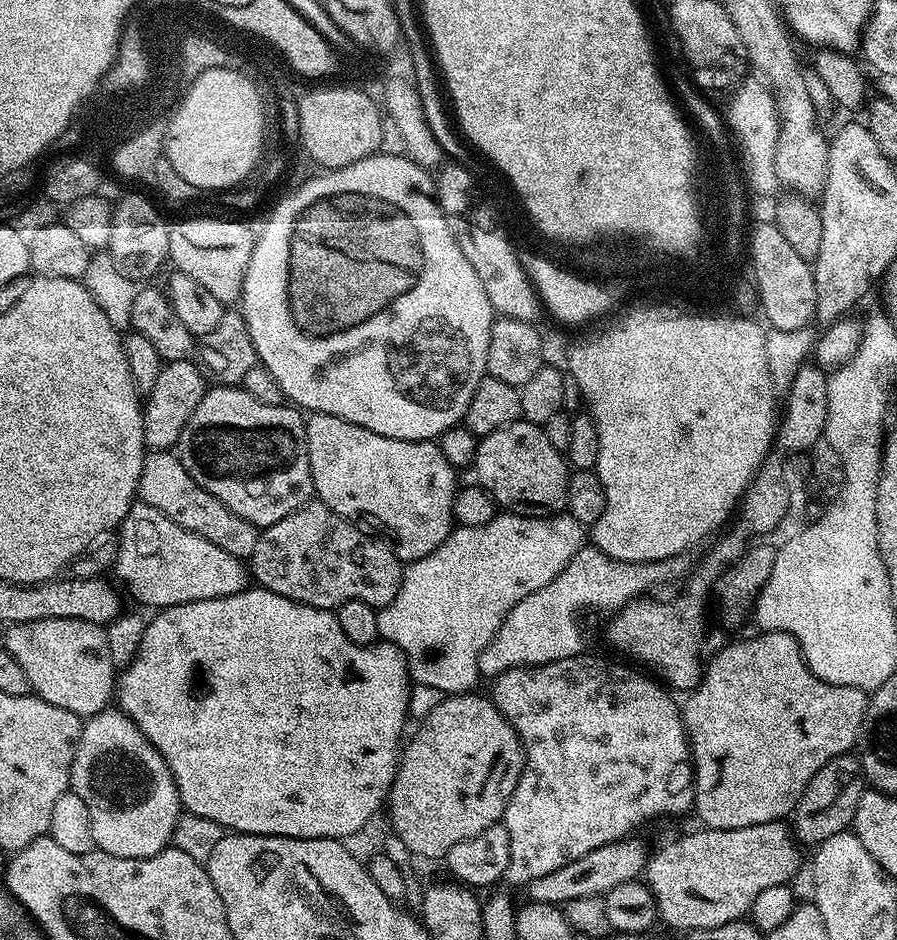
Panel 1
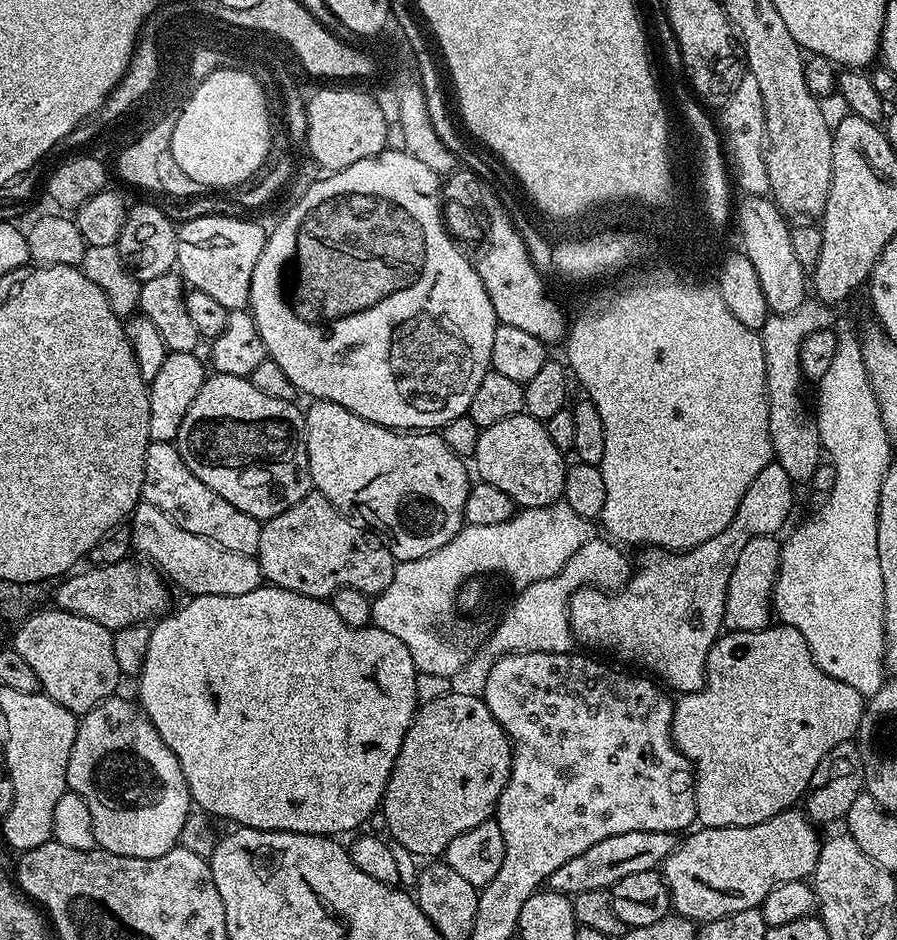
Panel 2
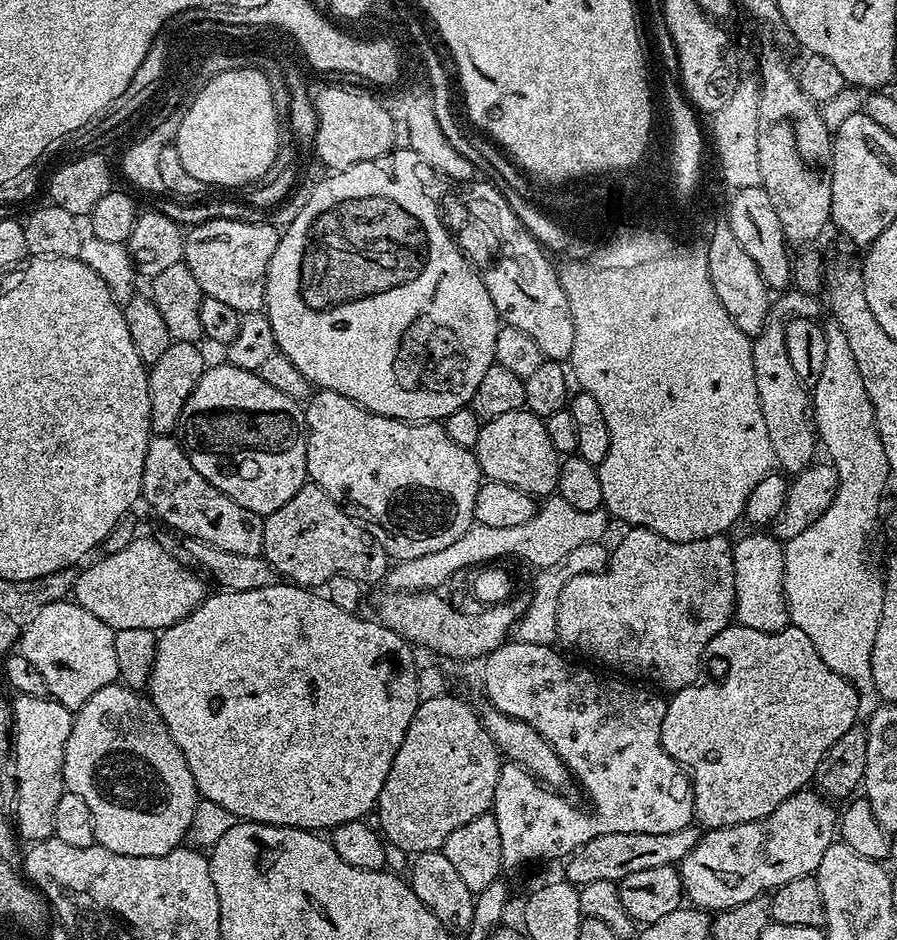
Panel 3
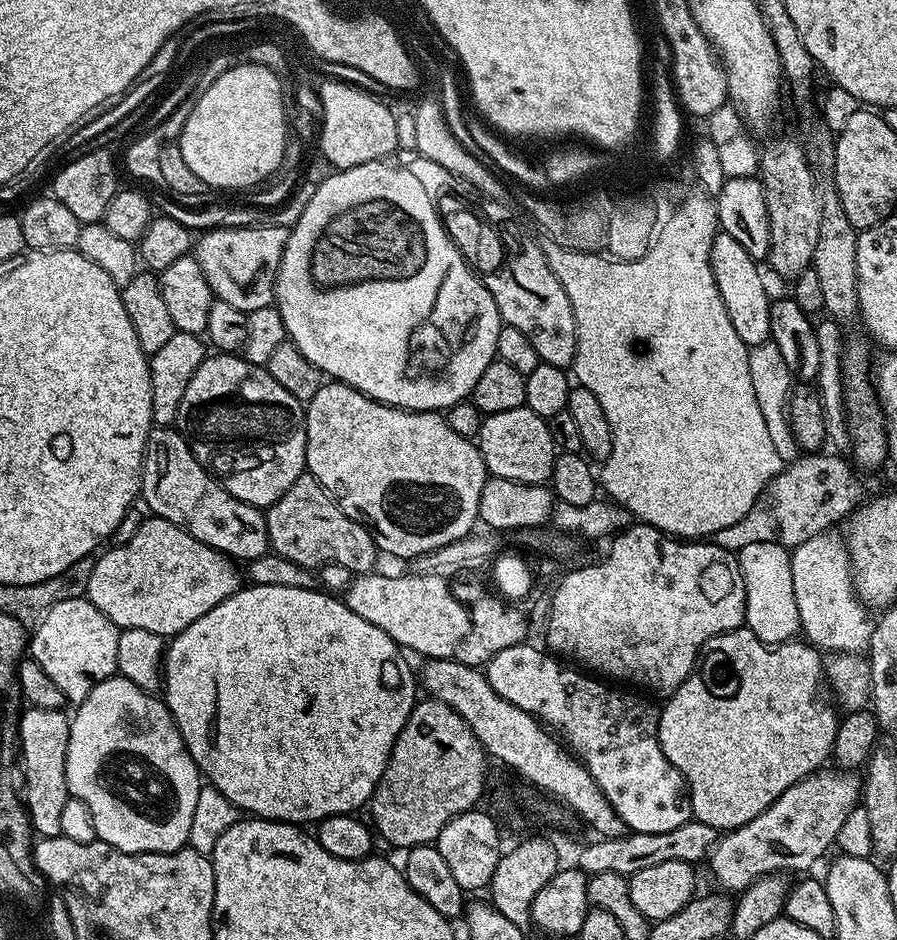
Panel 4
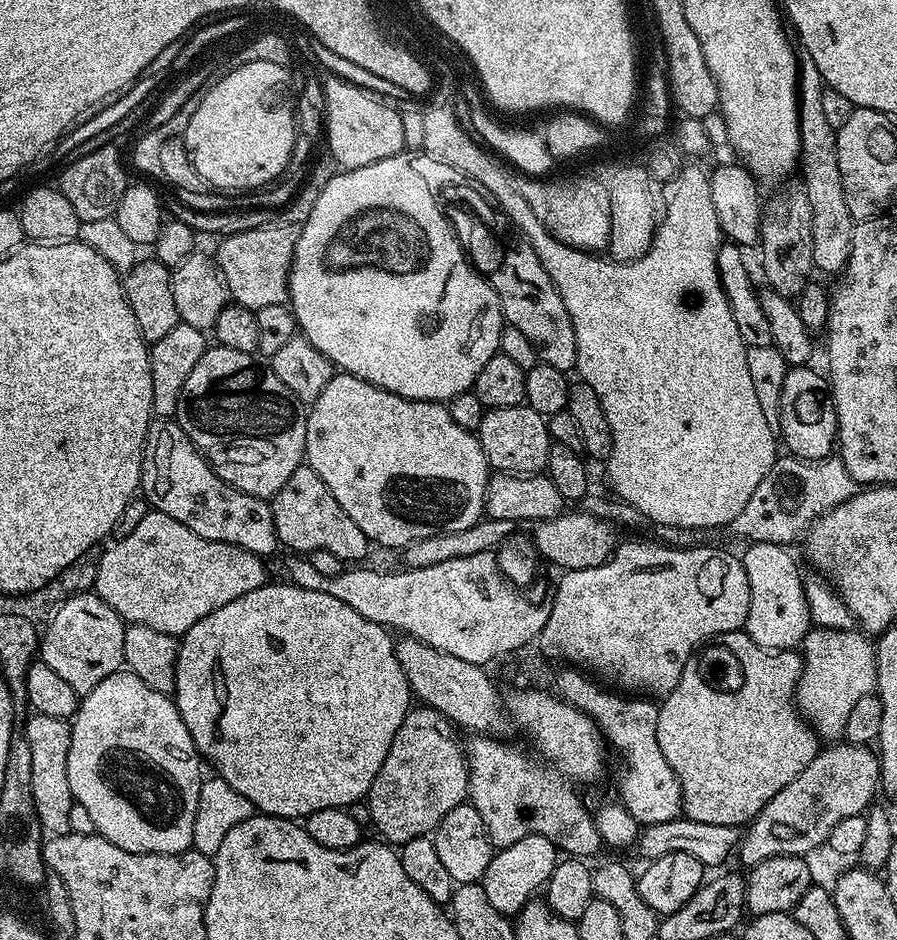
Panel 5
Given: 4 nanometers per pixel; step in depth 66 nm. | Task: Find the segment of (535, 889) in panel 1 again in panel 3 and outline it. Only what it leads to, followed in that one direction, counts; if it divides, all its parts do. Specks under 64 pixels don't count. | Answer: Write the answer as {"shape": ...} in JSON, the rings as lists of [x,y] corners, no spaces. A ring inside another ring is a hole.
{"shape":[[[696,826],[674,830],[674,834],[602,834],[598,838],[590,838],[590,842],[572,853],[567,861],[566,879],[569,884],[577,886],[607,880],[619,882],[638,870],[650,870],[653,866],[676,866],[682,858],[686,858],[686,854],[690,854],[690,850],[694,850],[701,835],[701,829]]]}

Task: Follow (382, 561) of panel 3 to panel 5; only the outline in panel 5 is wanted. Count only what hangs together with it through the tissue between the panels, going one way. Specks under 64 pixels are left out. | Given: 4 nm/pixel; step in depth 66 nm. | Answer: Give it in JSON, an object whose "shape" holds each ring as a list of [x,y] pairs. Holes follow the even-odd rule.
{"shape":[[[301,466],[290,474],[290,479],[282,490],[278,490],[276,496],[271,497],[272,517],[274,518],[274,530],[276,539],[281,545],[284,544],[289,553],[292,554],[309,554],[314,551],[330,551],[337,555],[344,562],[360,562],[364,555],[370,549],[370,541],[362,530],[338,506],[338,498],[330,494],[326,482],[318,478],[318,474],[313,468]]]}

